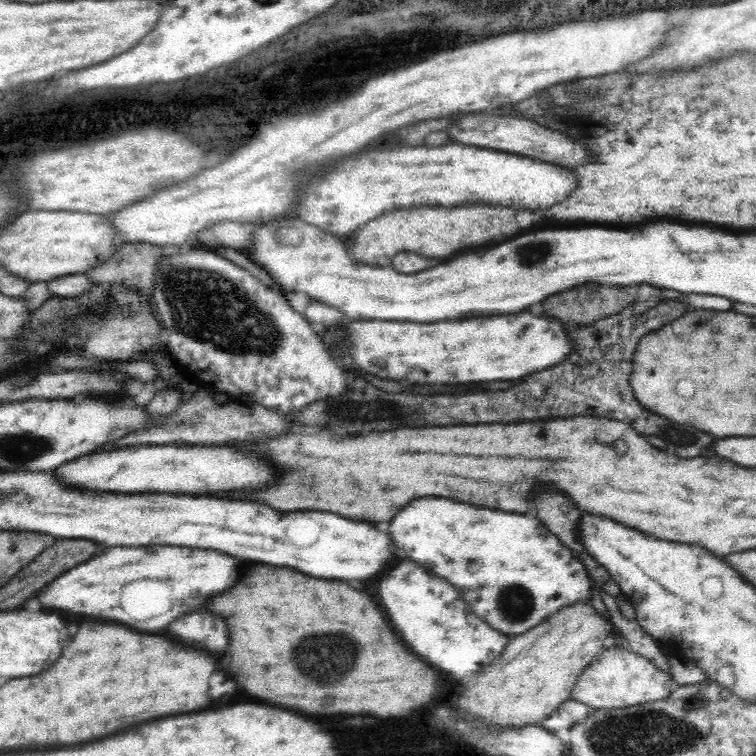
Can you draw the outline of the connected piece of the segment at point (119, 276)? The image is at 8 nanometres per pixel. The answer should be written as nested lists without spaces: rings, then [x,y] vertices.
[[[140,241],[124,242],[116,249],[106,264],[100,264],[86,275],[98,284],[125,284],[135,286],[144,295],[154,293],[156,289],[156,270],[164,258],[161,246]]]

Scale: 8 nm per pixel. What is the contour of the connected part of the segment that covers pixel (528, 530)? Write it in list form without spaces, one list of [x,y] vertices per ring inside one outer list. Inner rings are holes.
[[[432,496],[412,500],[408,506],[404,506],[404,510],[396,514],[396,518],[392,518],[392,522],[388,526],[388,536],[389,540],[394,540],[398,554],[412,558],[424,566],[427,572],[445,578],[460,591],[471,614],[504,636],[515,637],[530,630],[563,606],[584,599],[590,601],[590,588],[593,588],[593,584],[584,564],[536,518],[474,508],[462,502],[452,502],[450,498]]]

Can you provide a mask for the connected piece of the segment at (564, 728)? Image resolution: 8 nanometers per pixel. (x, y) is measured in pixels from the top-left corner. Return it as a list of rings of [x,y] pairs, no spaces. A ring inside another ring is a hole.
[[[568,698],[538,724],[554,733],[560,740],[568,743],[570,726],[583,719],[589,712],[588,706]]]

